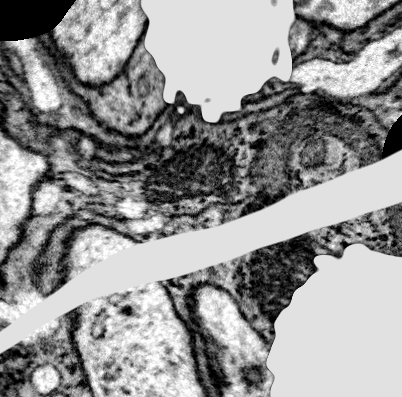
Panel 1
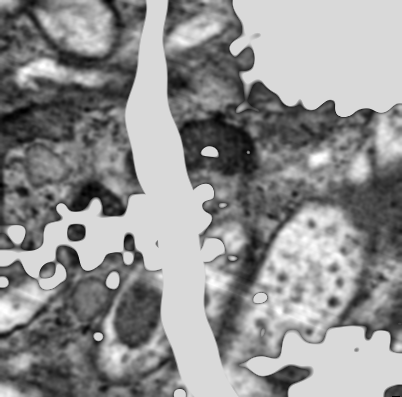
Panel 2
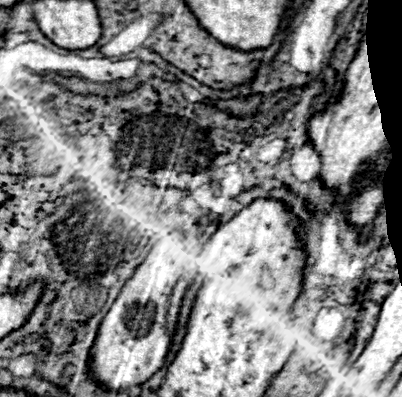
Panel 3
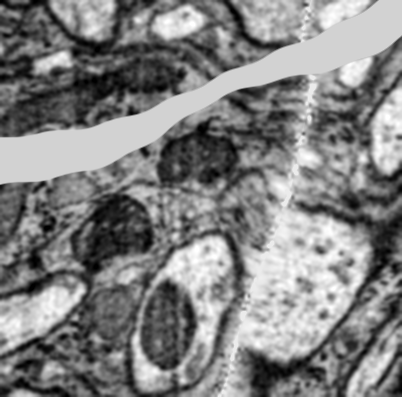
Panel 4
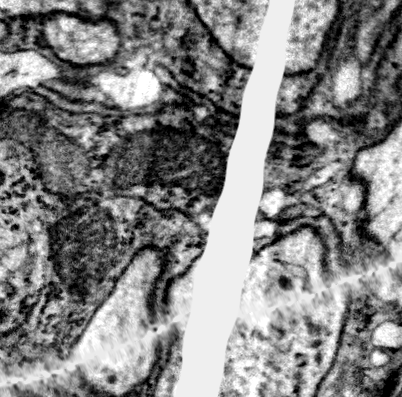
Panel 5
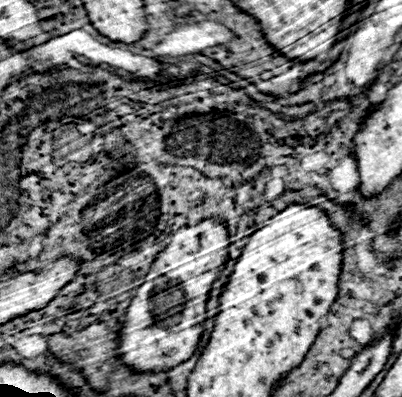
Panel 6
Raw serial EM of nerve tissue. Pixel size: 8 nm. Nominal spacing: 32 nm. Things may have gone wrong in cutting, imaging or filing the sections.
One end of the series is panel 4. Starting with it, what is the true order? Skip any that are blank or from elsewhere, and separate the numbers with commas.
4, 2, 6, 3, 1, 5

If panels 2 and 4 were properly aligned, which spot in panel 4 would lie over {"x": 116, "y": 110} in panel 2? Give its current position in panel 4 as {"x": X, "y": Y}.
{"x": 129, "y": 96}

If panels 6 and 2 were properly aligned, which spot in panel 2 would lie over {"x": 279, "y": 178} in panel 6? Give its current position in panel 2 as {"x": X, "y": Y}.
{"x": 285, "y": 182}

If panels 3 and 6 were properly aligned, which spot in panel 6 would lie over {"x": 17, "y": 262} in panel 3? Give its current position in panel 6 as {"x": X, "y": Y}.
{"x": 46, "y": 245}

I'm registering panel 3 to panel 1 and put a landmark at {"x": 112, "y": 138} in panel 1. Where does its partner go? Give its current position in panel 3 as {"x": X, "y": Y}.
{"x": 244, "y": 97}

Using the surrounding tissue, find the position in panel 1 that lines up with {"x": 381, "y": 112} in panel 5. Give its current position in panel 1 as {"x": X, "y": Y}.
{"x": 19, "y": 126}

